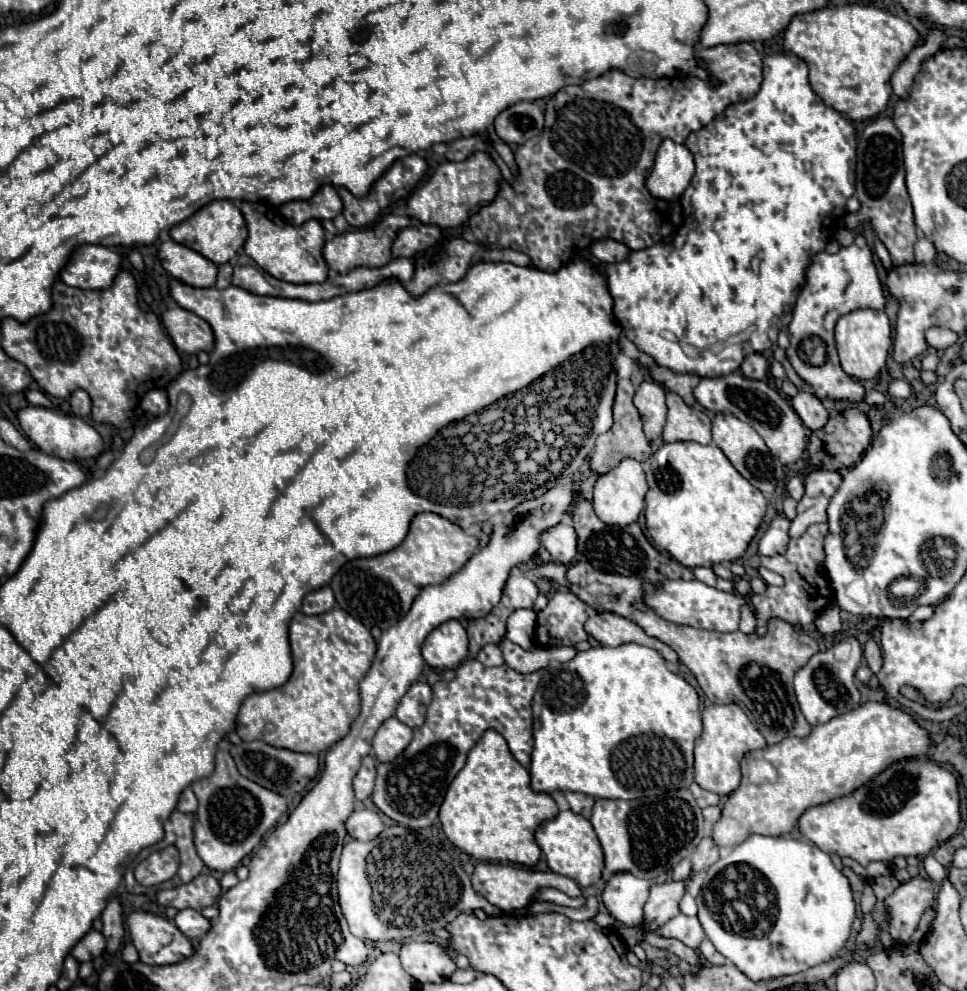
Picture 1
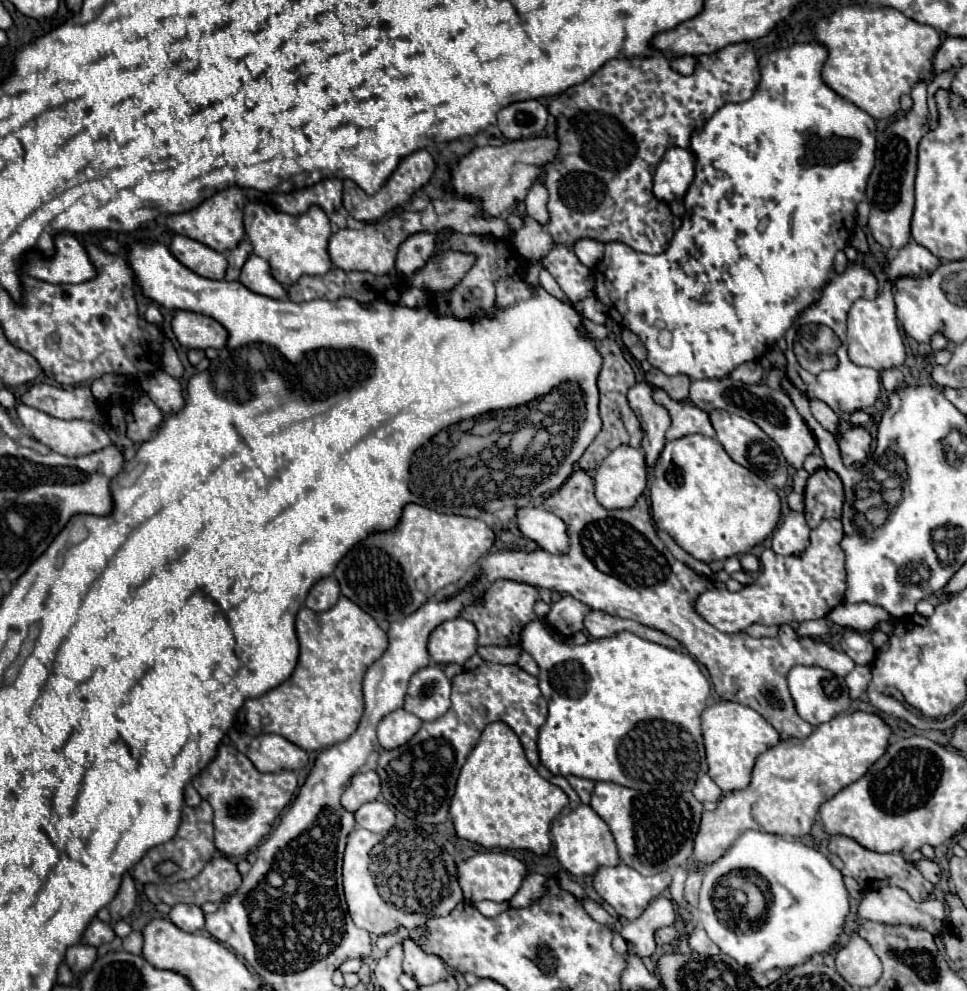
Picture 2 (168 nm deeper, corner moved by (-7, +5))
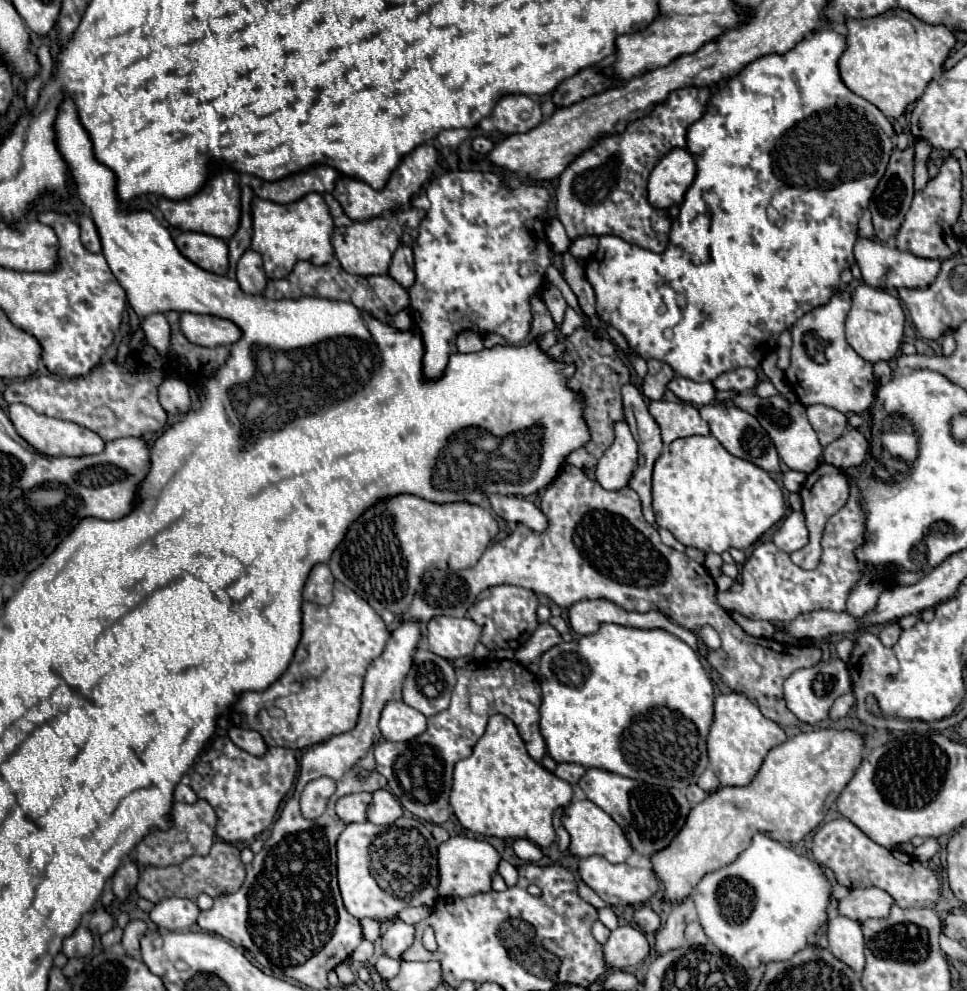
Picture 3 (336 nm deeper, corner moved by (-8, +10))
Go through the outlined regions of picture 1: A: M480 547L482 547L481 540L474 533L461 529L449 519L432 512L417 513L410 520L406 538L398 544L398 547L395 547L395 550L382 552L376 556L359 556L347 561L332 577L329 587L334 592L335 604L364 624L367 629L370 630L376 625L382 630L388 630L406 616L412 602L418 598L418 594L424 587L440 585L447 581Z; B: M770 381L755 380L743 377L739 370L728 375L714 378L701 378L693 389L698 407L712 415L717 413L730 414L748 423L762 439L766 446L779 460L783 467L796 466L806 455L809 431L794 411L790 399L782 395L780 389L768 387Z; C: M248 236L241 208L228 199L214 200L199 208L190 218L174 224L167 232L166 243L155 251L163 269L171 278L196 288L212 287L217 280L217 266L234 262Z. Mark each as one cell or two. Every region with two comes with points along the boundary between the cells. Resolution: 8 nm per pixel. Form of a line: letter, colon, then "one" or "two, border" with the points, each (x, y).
A: one
B: one
C: two, border (168, 238), (171, 237), (177, 242), (196, 250), (209, 258), (216, 266)

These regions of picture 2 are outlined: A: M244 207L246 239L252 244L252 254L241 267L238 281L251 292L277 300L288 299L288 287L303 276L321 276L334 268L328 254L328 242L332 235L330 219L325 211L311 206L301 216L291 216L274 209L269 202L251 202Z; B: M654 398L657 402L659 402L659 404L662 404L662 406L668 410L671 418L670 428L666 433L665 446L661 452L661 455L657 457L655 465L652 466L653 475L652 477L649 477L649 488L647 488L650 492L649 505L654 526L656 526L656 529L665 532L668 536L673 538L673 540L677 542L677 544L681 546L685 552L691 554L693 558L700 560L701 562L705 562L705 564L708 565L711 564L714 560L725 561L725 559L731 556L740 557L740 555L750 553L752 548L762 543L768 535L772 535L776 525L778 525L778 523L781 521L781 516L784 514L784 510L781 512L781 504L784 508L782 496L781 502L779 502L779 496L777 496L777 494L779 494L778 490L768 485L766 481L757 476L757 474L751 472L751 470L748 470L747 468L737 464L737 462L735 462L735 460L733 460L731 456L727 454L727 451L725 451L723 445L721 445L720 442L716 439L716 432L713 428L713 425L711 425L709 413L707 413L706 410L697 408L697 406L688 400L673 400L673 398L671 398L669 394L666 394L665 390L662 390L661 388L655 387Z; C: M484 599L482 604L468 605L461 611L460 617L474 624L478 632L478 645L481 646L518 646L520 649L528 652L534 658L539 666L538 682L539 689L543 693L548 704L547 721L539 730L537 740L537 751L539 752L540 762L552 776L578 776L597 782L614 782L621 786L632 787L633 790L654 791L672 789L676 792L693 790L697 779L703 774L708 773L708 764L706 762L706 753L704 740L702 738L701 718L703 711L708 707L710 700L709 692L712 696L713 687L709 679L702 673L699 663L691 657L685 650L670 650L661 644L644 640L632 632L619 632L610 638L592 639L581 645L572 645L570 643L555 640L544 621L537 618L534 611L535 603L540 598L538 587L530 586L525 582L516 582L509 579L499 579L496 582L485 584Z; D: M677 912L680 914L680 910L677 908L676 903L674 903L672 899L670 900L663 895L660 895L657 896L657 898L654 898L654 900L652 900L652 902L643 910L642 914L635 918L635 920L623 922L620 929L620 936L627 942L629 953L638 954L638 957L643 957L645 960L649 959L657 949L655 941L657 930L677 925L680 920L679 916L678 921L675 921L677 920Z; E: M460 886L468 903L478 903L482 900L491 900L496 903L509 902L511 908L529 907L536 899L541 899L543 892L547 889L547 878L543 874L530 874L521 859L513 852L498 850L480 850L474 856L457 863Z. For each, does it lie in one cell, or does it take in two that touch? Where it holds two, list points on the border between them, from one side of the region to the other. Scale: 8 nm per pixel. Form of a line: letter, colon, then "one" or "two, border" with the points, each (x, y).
A: two, border (252, 253), (262, 257), (269, 264), (270, 273), (287, 287)
B: two, border (715, 437), (705, 436), (702, 433), (690, 433), (666, 441)
C: two, border (535, 617), (528, 621), (521, 629), (520, 646)
D: one
E: two, border (528, 873), (522, 879), (520, 886), (509, 902)

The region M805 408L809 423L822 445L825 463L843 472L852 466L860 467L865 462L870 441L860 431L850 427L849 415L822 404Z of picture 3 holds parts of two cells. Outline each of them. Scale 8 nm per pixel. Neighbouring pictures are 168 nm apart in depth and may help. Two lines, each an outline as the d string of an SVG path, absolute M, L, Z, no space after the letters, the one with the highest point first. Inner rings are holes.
M814 404L805 408L809 423L818 435L823 449L832 441L842 436L845 430L850 427L849 415L837 411L833 407Z
M848 427L842 436L838 437L823 449L823 459L842 472L852 466L861 466L868 457L870 441L855 428Z

